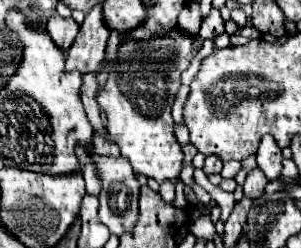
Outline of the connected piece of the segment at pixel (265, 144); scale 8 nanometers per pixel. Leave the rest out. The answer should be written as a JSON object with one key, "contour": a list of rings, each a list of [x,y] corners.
{"contour":[[[265,135],[257,151],[259,169],[267,175],[267,179],[277,179],[281,175],[281,161],[281,147],[275,145],[275,139],[271,139],[271,135]]]}

